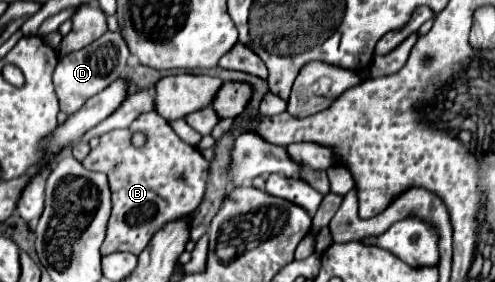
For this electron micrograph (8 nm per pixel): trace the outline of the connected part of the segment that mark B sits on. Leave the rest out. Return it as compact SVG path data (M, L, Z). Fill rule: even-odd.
M156 111L142 113L128 129L104 133L98 147L86 155L82 165L88 171L106 173L112 189L112 213L106 225L106 239L100 247L102 257L116 251L138 255L162 225L190 215L202 203L210 173L210 163L202 153L184 143ZM134 131L142 131L146 135L146 145L142 149L136 149L130 143Z

